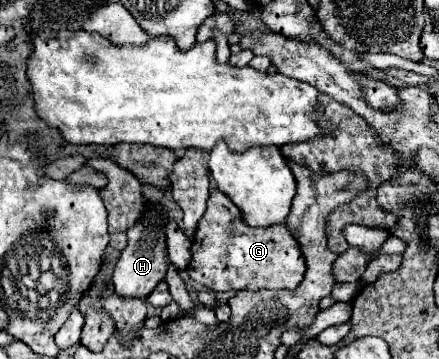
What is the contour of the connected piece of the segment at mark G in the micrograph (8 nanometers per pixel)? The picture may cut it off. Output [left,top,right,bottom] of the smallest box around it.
[188,190,306,290]

